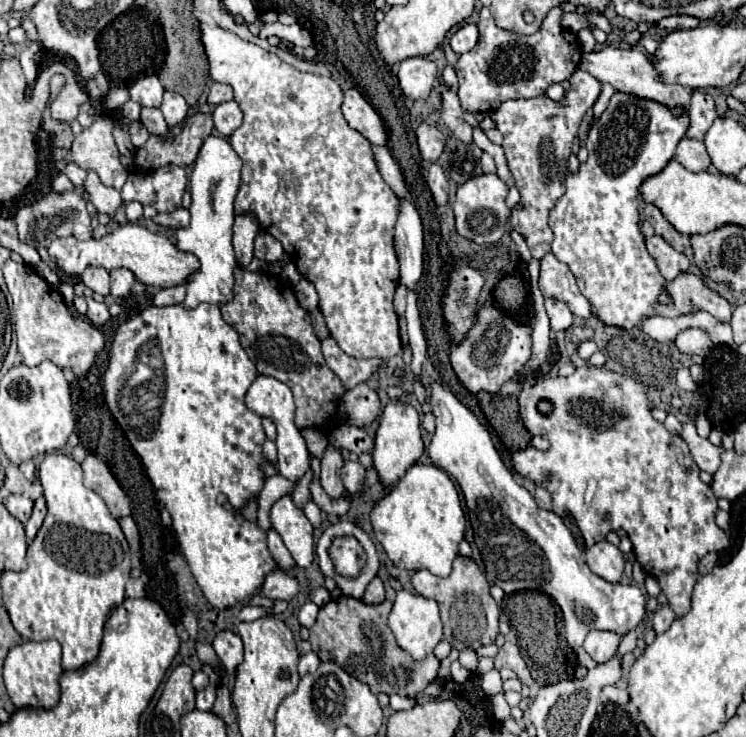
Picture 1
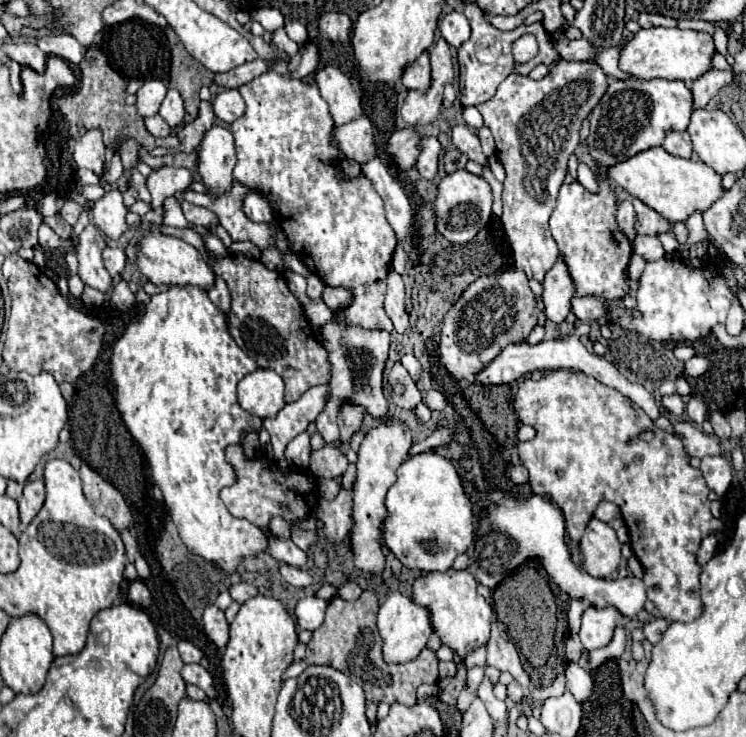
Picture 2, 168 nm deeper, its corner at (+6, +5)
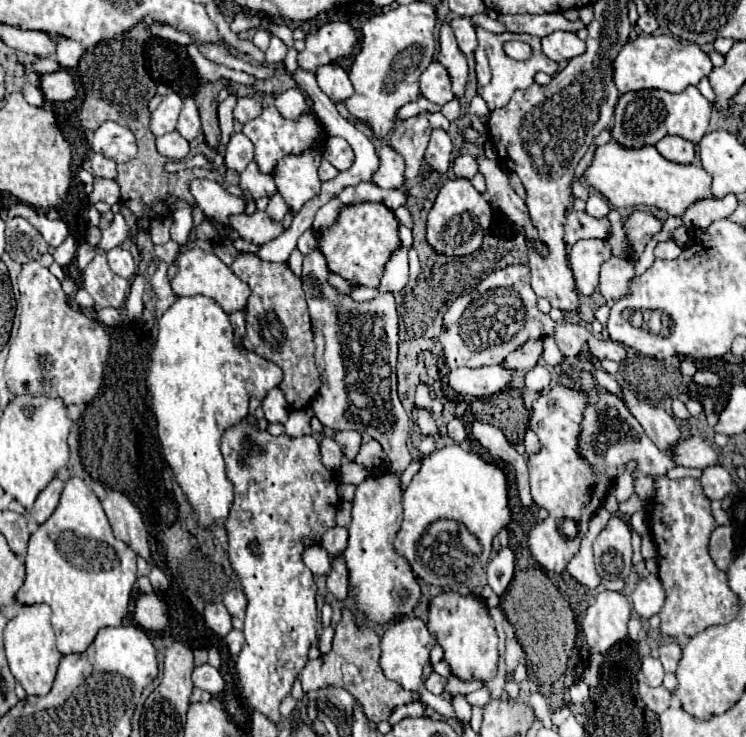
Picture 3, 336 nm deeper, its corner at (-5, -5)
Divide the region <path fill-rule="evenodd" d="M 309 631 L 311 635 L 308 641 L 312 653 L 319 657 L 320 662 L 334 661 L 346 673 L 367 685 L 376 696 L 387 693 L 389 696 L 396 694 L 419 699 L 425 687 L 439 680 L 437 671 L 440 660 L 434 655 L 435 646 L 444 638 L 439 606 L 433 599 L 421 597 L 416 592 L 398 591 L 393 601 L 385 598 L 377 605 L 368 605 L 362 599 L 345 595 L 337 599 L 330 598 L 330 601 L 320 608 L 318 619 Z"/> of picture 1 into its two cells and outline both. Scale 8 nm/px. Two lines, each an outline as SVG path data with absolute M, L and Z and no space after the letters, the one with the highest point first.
M406 590L398 591L393 600L393 607L388 617L388 627L395 635L397 645L409 653L414 661L421 661L427 655L434 653L435 646L444 638L443 622L441 622L436 601Z
M341 595L337 599L330 598L330 601L320 608L315 625L310 627L311 635L308 641L311 644L312 653L319 657L320 662L334 661L346 673L367 685L374 695L387 693L389 696L396 694L401 697L419 699L425 687L435 680L439 680L437 671L440 667L440 660L435 657L434 653L431 653L421 661L414 661L409 653L397 645L395 635L388 627L388 617L392 607L393 601L386 598L377 605L368 605L362 599L345 595Z

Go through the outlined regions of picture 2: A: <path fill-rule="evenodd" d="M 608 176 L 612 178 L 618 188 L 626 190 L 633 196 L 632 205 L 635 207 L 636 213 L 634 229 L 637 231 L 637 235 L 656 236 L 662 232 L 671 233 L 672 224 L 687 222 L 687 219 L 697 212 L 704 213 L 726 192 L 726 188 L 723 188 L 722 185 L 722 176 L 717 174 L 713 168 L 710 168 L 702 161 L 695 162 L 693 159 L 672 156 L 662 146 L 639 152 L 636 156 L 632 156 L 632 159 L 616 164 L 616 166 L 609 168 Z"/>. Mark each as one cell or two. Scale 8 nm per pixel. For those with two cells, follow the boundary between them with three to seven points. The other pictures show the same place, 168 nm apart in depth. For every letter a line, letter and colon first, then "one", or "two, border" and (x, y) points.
A: two, border (633, 197), (637, 197), (652, 207), (671, 225)

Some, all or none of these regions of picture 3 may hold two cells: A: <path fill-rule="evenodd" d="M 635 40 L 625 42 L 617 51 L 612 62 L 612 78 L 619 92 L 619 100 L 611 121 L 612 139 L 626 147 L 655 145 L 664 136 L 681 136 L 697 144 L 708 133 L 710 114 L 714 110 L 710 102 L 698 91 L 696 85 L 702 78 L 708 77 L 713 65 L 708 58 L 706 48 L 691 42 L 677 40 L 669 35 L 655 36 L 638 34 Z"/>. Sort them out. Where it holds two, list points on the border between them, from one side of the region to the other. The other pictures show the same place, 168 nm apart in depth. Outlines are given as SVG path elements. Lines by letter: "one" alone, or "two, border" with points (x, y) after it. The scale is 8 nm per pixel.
A: two, border (695, 85), (686, 85), (676, 92), (656, 88), (645, 91), (632, 90), (619, 97)

